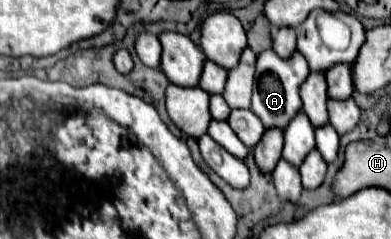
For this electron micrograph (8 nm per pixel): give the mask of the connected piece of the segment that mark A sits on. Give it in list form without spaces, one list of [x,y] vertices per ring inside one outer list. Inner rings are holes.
[[[273,49],[261,51],[257,55],[255,63],[255,87],[253,87],[253,103],[251,111],[263,121],[267,129],[271,127],[281,127],[285,129],[291,117],[301,109],[301,97],[299,97],[299,87],[309,75],[309,65],[305,57],[295,51],[289,59],[281,59]]]

